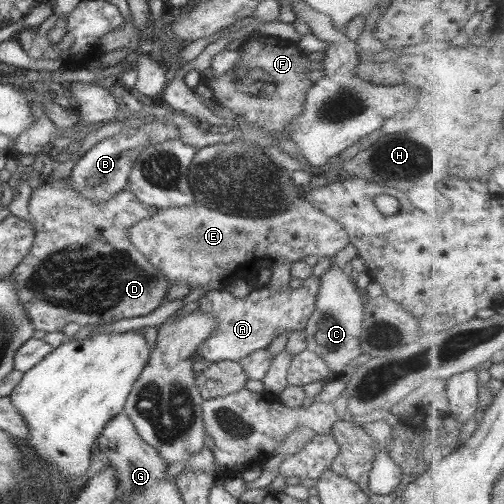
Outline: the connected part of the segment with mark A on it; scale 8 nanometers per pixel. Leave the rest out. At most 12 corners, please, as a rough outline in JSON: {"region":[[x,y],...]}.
{"region":[[319,277],[243,298],[210,290],[199,313],[216,326],[199,360],[241,358],[282,333],[301,331],[314,311]]}

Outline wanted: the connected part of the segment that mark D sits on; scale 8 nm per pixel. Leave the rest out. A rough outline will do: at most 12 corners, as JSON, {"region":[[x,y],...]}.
{"region":[[124,187],[32,189],[10,274],[34,330],[146,316],[171,284],[127,238]]}

